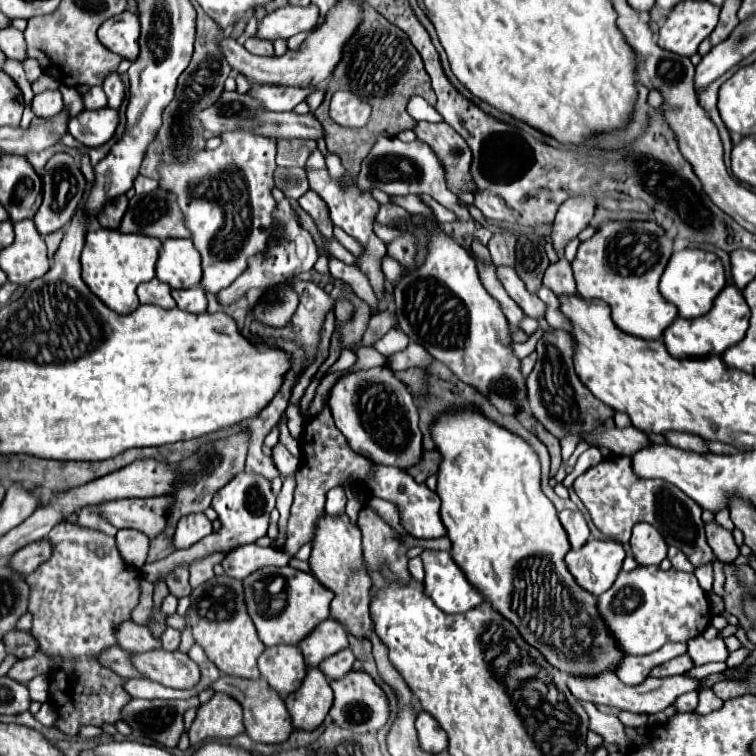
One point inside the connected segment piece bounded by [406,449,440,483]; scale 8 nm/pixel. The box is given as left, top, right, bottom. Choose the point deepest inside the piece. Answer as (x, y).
(428, 465)

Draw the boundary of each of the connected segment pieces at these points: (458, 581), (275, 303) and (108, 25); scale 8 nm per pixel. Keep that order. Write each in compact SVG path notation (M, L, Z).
M422 551L422 561L424 561L424 593L436 603L438 609L444 613L464 613L484 601L484 595L472 587L472 583L466 579L464 571L454 563L452 555L448 551Z
M290 281L264 289L258 303L250 309L252 317L268 327L286 327L298 309L298 293Z
M122 11L116 17L106 19L98 29L98 39L102 45L124 59L134 61L138 57L138 37L140 37L140 21L138 15L130 11Z

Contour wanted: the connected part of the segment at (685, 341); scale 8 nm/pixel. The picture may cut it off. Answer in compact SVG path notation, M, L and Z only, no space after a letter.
M728 285L722 289L718 299L714 301L714 307L698 317L698 319L682 319L678 317L666 331L664 331L664 343L674 357L710 357L710 355L722 355L728 347L738 343L748 329L750 319L750 307L742 295L742 291L736 285Z

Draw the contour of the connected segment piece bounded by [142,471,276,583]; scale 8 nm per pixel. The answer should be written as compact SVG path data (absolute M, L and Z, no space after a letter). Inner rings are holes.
M238 473L226 487L222 487L214 499L212 499L212 507L214 511L218 513L218 519L222 523L222 527L214 533L210 533L206 539L202 539L198 543L198 547L190 547L190 549L182 549L182 551L174 551L170 557L158 561L158 563L146 563L142 567L142 575L146 581L156 581L158 575L162 573L170 573L174 567L178 567L180 563L192 563L194 559L202 559L204 555L208 553L214 553L214 551L230 551L234 547L240 547L240 545L246 545L246 543L254 543L258 537L264 537L266 535L266 529L268 529L268 517L272 513L276 505L276 497L270 489L270 481L258 473Z

